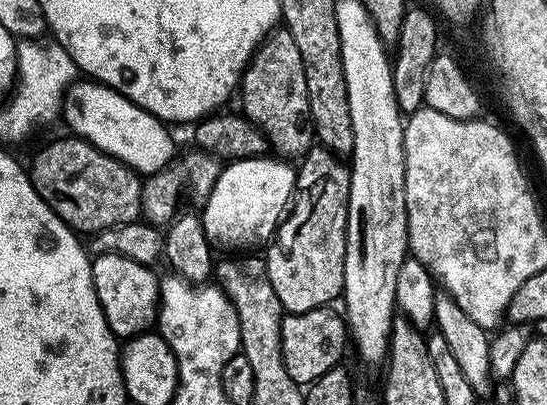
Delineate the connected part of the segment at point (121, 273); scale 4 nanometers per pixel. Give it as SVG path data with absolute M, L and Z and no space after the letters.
M100 252L91 263L91 278L101 303L101 311L111 332L119 339L130 339L148 332L159 316L159 282L155 269L142 265L125 255Z

